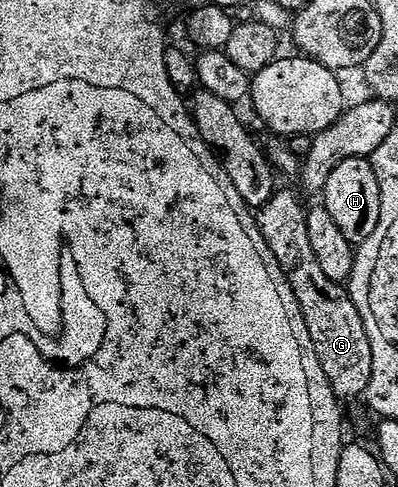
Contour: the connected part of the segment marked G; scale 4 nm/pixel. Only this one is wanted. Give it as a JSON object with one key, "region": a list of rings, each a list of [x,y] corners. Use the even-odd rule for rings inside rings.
{"region":[[[279,189],[256,210],[255,216],[263,239],[267,239],[267,247],[271,247],[271,255],[275,255],[287,283],[291,283],[291,291],[295,291],[315,355],[319,355],[323,375],[327,375],[333,394],[338,399],[360,398],[371,383],[371,343],[363,319],[349,298],[348,288],[327,279],[323,267],[319,267],[319,259],[315,259],[315,250],[311,248],[311,239],[307,235],[305,206],[293,192]]]}

